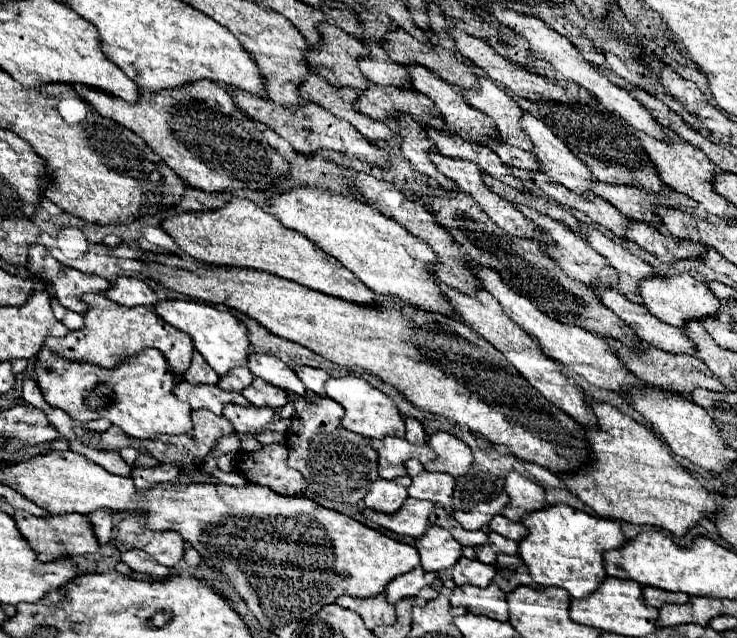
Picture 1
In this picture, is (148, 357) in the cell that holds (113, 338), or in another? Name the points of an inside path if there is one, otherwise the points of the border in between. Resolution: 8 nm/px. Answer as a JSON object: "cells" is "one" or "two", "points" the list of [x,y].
{"cells":"two","points":[[135,351],[143,348],[156,348],[163,354],[170,371],[175,373],[175,376],[181,378]]}

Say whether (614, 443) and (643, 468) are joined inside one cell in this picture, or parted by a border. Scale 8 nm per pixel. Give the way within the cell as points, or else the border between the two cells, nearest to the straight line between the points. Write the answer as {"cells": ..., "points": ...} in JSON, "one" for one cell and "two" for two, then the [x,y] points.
{"cells":"one","points":[[628,458]]}

